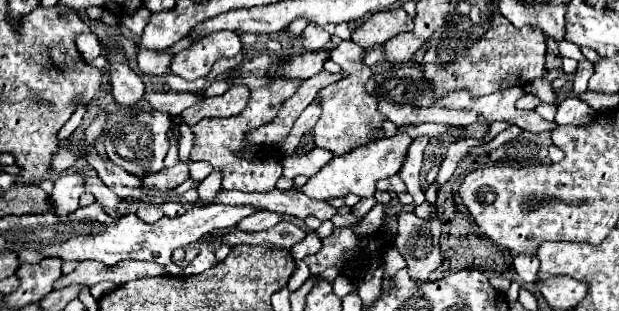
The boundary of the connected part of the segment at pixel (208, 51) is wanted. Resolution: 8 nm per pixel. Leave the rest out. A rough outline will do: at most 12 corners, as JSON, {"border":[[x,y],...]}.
{"border":[[220,30],[172,58],[184,80],[208,76],[214,62],[242,50],[236,32]]}

